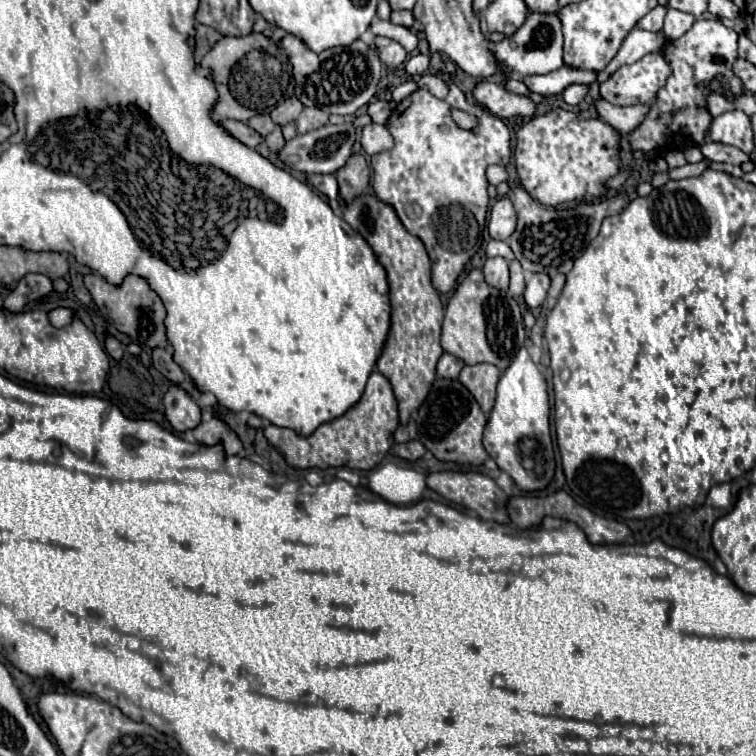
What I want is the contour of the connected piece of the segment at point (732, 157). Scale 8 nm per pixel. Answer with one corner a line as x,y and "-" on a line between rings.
705,142
701,146
701,152
705,158
713,160
713,162
729,162
729,164
743,164
749,160
749,156
745,152
741,152
735,146
727,146
727,144
719,144
719,142

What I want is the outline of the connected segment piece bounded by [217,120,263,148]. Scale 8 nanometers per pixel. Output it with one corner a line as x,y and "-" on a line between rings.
217,120
217,124
221,124
221,128
225,128
225,132
229,132
229,136
237,138
241,144
245,144
249,148
253,148
253,146
263,142
261,134
257,134
255,130
251,130
243,122
237,122
237,120

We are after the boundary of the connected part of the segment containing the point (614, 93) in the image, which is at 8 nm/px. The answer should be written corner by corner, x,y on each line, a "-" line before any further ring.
655,52
633,64
621,66
615,74
609,76
609,80
599,84
599,92
609,94
617,106
653,102
669,76
669,62
661,52

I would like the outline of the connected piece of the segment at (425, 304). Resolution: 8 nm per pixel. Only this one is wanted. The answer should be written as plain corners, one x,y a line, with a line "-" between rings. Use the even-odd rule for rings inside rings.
361,194
351,202
343,204
343,220
355,226
357,232
367,240
377,256
377,262
387,272
389,302
391,302
391,328
377,360
379,372
391,382
401,424
407,424
413,410
421,406
431,390
435,378
435,364
443,354
439,344
443,304
437,290
431,284
431,260
423,242
409,234
397,218
393,206
381,202
373,194

